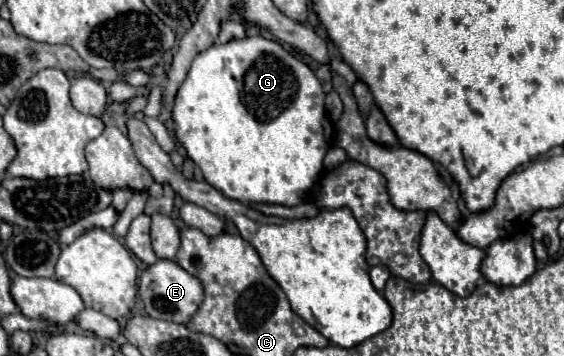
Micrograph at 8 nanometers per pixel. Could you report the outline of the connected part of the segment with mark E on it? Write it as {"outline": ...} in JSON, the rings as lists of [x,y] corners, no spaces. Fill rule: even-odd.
{"outline":[[[158,260],[156,264],[148,266],[148,270],[144,270],[140,276],[138,292],[148,316],[176,324],[188,324],[204,300],[204,286],[200,286],[200,280],[192,278],[192,274],[172,260]]]}

